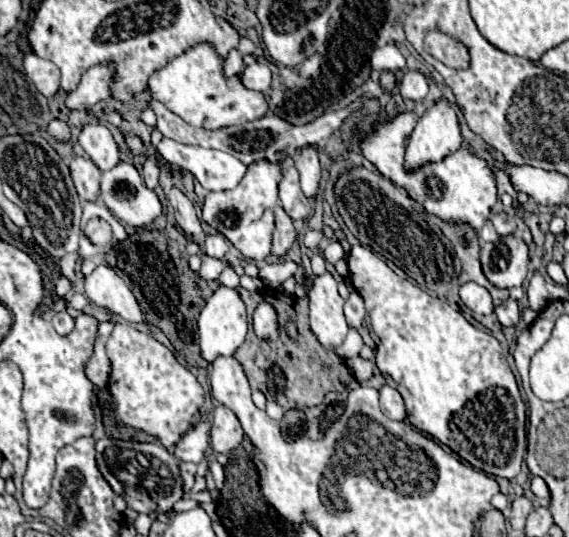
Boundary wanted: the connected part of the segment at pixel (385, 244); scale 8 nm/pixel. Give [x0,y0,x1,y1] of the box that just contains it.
[335,165,509,309]

